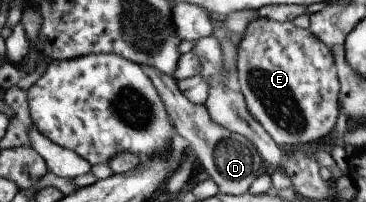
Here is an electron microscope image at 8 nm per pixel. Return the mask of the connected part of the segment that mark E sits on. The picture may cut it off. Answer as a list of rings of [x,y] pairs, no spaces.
[[[260,17],[248,25],[242,43],[237,48],[236,71],[241,91],[246,97],[245,102],[253,117],[279,146],[291,149],[316,145],[321,143],[321,138],[331,134],[342,108],[342,85],[335,54],[331,54],[329,46],[319,41],[309,29],[297,28],[293,21],[281,23]]]

